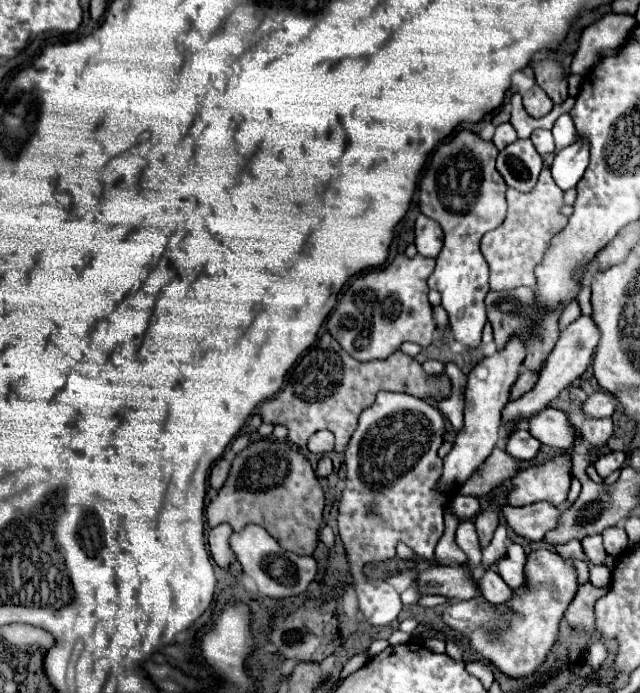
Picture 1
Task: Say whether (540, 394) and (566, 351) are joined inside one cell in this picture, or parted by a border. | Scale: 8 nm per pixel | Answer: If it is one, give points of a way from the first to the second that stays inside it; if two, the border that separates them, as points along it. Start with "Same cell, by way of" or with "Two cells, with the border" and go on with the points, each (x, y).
Same cell, by way of (555, 371)

